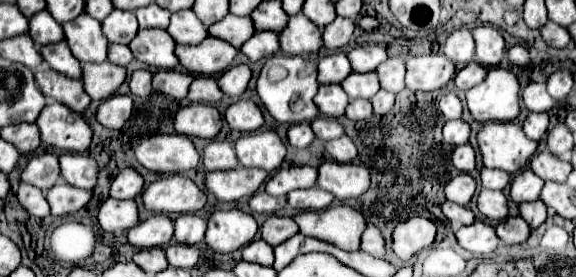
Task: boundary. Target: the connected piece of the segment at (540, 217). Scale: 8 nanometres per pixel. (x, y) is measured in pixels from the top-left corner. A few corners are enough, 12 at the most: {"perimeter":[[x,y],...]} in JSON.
{"perimeter":[[539,199],[519,205],[519,215],[535,229],[547,219]]}

